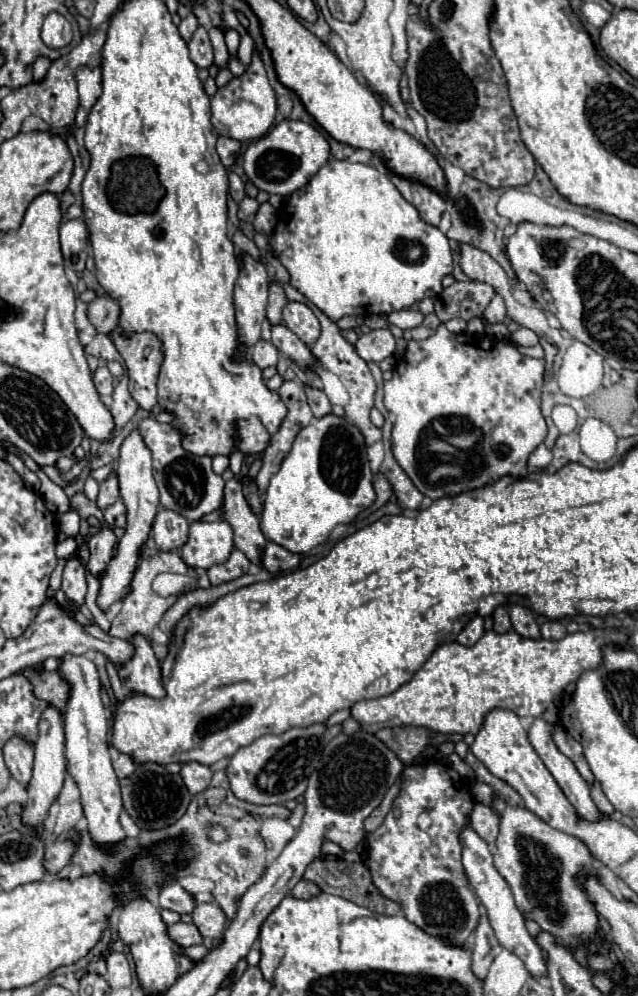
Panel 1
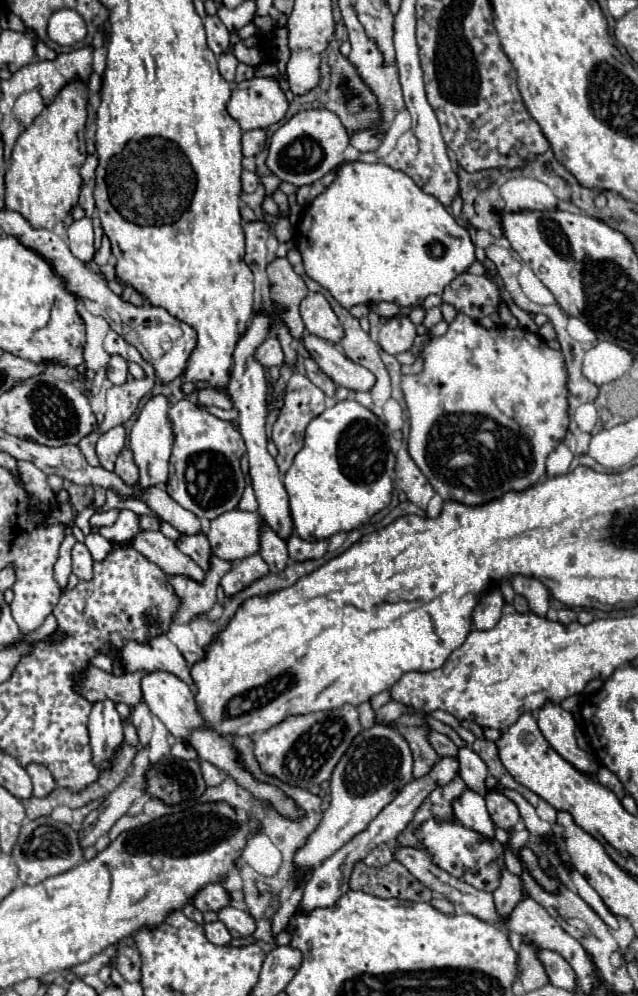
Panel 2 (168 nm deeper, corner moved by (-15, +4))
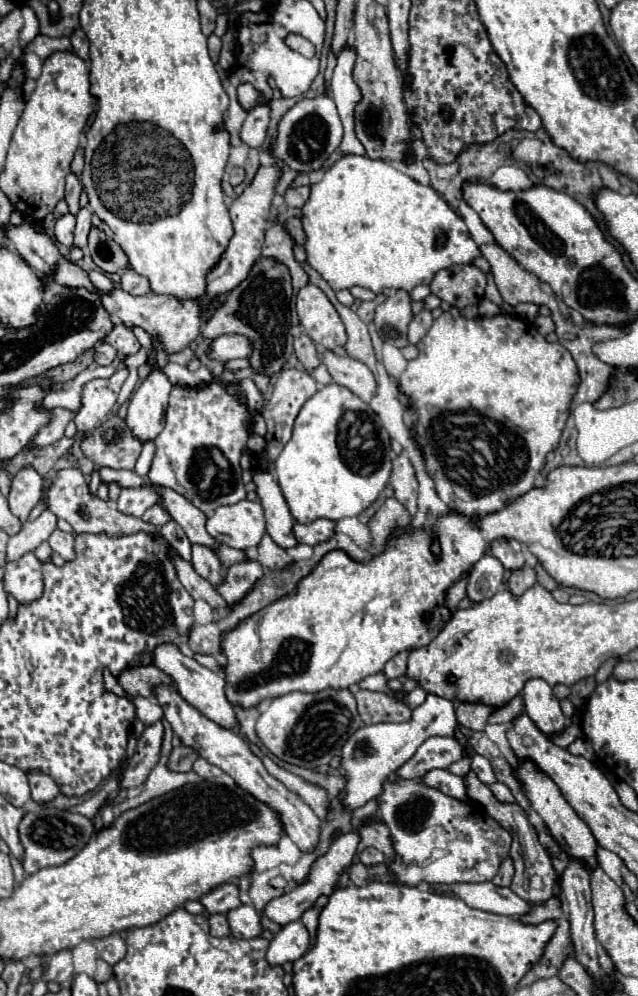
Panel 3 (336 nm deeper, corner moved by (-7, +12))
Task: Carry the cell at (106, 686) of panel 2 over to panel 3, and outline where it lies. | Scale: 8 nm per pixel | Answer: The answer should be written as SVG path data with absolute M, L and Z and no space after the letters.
M138 665L124 669L116 679L128 695L140 695L140 697L154 697L152 685L172 683L172 679L154 665Z

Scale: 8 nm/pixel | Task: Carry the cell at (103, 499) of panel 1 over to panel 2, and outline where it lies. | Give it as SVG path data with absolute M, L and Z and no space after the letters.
M124 447L116 459L116 467L114 467L114 473L118 477L122 477L122 481L126 481L128 485L136 485L138 483L138 467L134 463L134 457L132 457L132 451L130 447Z

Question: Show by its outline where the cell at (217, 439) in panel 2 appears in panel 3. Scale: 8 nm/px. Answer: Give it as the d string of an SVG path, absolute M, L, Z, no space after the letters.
M208 383L202 389L190 387L174 387L170 393L170 403L166 411L166 427L154 439L156 455L152 461L152 469L148 473L150 483L170 487L176 493L184 495L192 505L196 505L206 515L212 515L214 509L222 505L238 503L246 497L244 483L242 483L242 469L240 469L240 455L248 441L248 431L244 429L244 421L248 419L248 411L240 405L234 397L228 397L218 383Z

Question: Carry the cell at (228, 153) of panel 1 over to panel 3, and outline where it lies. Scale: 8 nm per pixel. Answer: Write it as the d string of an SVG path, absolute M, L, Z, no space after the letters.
M258 105L256 109L252 109L242 125L242 131L240 131L242 143L246 143L248 147L260 147L266 137L268 121L270 121L270 107L268 105Z

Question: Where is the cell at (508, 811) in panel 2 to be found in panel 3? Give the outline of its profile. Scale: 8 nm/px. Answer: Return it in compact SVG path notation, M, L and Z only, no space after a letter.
M496 781L496 783L488 785L488 787L490 787L490 791L494 793L494 797L496 797L500 803L514 803L514 797L512 797L512 793L510 793L510 789L508 789L506 785L500 785L500 783Z

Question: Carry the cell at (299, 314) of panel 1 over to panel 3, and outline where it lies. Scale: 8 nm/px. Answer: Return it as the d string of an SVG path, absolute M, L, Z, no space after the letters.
M308 283L304 289L298 291L296 311L300 317L300 325L306 329L306 333L316 345L324 349L344 345L344 323L340 321L334 305L316 285Z

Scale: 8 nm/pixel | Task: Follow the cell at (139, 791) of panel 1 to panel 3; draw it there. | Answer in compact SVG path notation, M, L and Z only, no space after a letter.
M174 747L172 753L170 753L170 759L168 759L168 769L170 771L176 771L176 773L188 773L192 771L192 763L198 759L198 753L190 747Z

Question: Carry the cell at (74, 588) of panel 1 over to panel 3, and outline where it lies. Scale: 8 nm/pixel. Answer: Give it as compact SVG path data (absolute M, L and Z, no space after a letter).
M56 529L50 539L48 539L50 547L54 553L58 553L64 561L74 561L76 553L74 553L74 535L72 533L64 533L60 529Z

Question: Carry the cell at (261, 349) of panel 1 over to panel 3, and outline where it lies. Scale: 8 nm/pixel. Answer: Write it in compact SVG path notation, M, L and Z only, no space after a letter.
M222 335L214 339L210 357L218 361L230 361L230 359L240 359L240 357L250 357L254 351L252 339L244 335Z

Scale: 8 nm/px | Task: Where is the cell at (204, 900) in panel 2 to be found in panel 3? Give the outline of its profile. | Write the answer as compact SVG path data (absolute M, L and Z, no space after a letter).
M222 883L216 889L208 891L200 897L200 903L208 909L208 913L228 913L240 905L238 887L232 883Z

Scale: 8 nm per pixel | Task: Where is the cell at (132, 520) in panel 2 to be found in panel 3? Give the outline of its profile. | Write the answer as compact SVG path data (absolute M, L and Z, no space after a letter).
M140 487L140 489L122 489L118 497L118 511L132 517L142 517L146 509L158 503L160 497L156 495L154 487Z

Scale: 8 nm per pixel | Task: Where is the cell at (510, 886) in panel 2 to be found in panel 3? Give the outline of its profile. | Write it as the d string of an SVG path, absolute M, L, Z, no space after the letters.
M506 857L500 865L500 871L498 875L492 879L496 885L510 885L512 883L512 877L514 877L514 865L512 865L512 859Z

